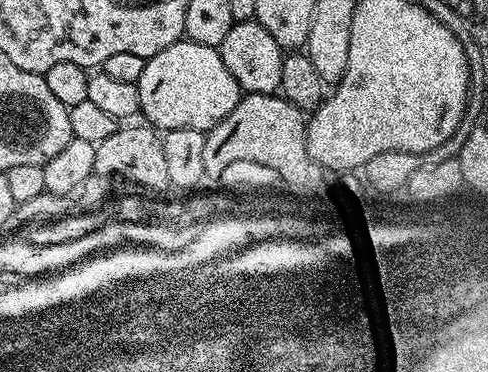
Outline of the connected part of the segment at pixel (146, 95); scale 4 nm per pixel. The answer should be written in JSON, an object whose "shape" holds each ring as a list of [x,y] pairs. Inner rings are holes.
{"shape":[[[189,40],[173,42],[164,52],[156,52],[156,56],[147,58],[137,83],[141,117],[162,132],[176,128],[209,132],[240,97],[238,85],[231,79],[228,68],[222,66],[222,59],[215,51]]]}

